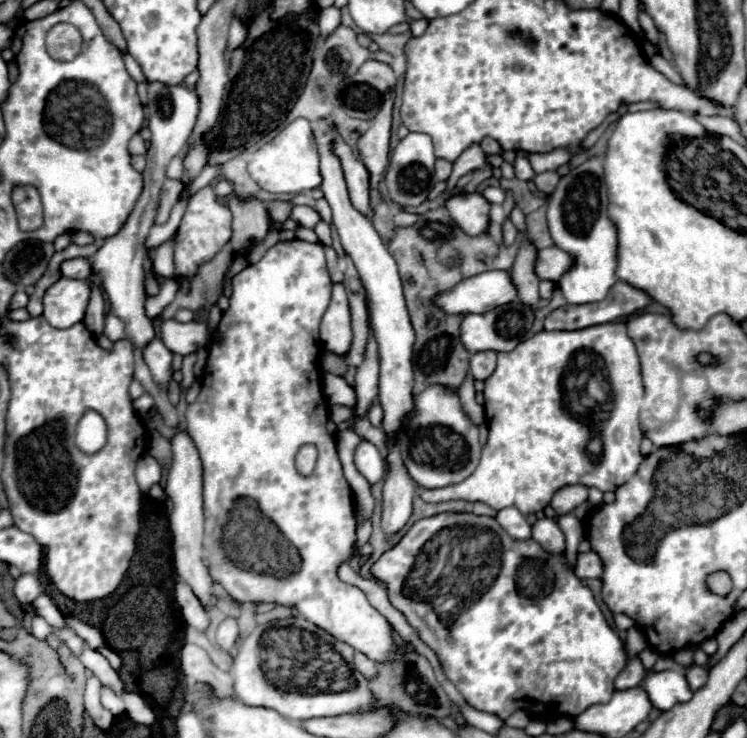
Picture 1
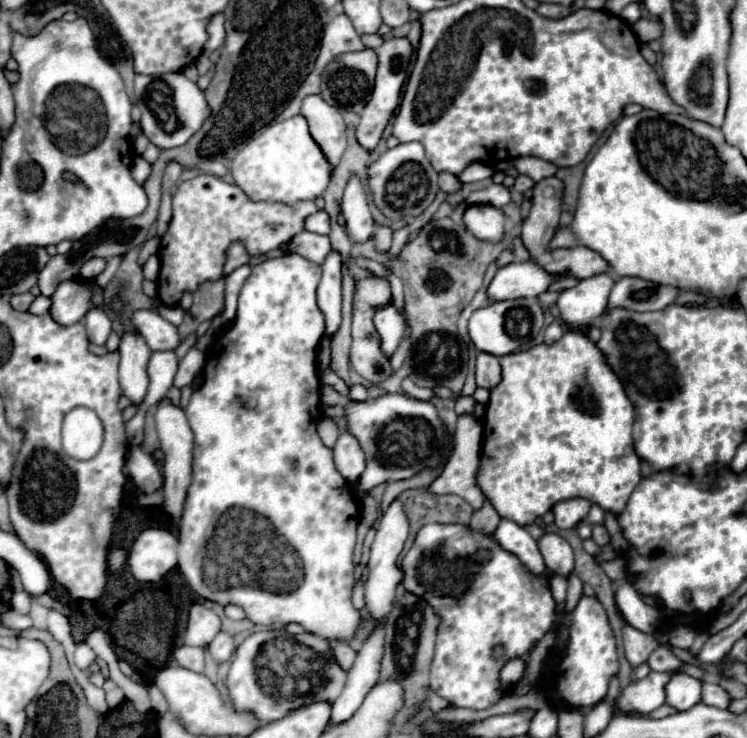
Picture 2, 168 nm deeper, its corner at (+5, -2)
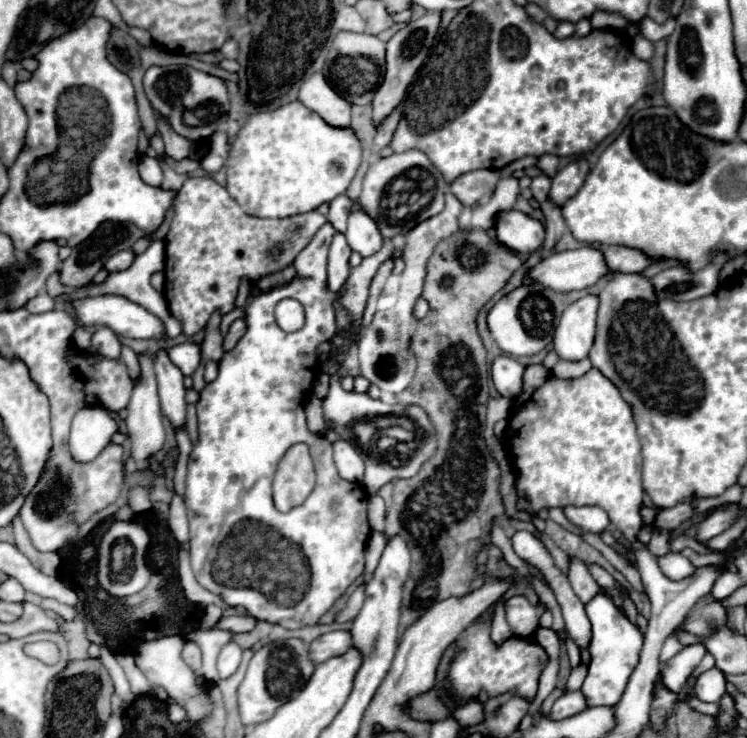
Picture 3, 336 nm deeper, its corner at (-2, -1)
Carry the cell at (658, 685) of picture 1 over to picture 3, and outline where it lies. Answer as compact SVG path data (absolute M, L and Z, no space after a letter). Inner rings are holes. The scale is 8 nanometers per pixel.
M711 668L699 676L693 694L703 702L719 702L725 694L725 676L719 668Z

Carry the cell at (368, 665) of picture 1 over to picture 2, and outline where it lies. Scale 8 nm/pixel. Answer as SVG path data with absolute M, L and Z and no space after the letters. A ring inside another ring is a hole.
M334 643L332 647L332 653L334 653L334 659L336 663L342 667L342 669L350 669L352 667L352 661L356 657L356 651L352 647L348 647L346 643Z

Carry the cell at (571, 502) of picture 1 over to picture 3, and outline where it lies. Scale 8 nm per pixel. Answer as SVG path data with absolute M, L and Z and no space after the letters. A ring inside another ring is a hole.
M567 506L565 516L587 532L603 532L609 526L609 516L599 506Z

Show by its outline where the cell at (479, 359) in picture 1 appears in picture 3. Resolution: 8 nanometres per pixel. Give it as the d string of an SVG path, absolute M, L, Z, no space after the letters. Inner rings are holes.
M497 356L491 366L491 380L495 390L505 398L515 398L521 392L525 366L511 356Z

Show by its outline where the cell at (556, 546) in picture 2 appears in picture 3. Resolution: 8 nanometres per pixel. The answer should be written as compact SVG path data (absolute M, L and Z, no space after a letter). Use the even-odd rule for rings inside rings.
M575 556L569 558L569 574L567 576L569 576L573 592L579 596L579 600L583 600L583 604L587 604L601 590L599 584L589 574L587 564L583 560L575 560Z

